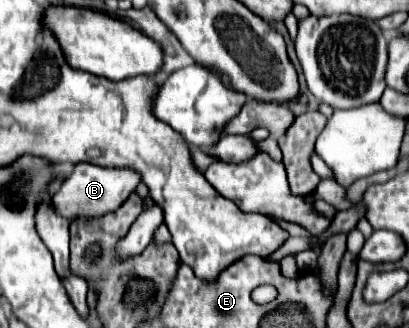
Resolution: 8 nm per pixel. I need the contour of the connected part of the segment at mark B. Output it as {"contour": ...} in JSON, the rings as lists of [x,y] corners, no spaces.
{"contour":[[[88,162],[76,164],[74,172],[56,190],[52,202],[56,210],[68,220],[78,216],[92,218],[116,210],[138,184],[140,184],[140,174],[132,168],[96,168],[96,164],[88,164]]]}

